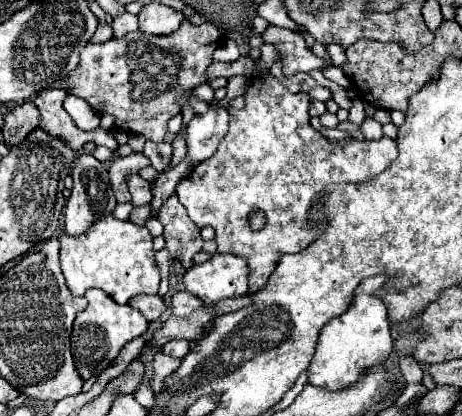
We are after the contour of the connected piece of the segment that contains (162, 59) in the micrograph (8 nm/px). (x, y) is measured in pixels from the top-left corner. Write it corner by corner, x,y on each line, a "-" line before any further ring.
185,20
181,28
169,36
151,36
151,34
143,34
141,30
135,30
121,38
111,38
101,44
89,40
87,46
81,50
79,66
63,78
63,84
69,90
69,94
83,98
99,114
111,114
115,118
115,126
113,126
115,130
143,134
147,140
161,142
167,134
167,120
171,120
181,112
177,104
177,96
207,80
205,72
207,66
213,62
213,52
219,40
221,34
215,24
205,22
201,26
195,26
189,20

